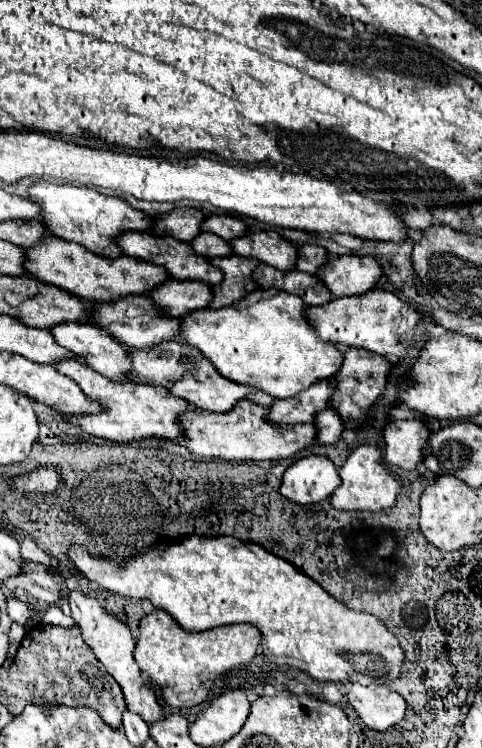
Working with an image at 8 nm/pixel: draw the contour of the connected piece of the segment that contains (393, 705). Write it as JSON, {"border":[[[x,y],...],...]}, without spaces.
{"border":[[[352,684],[348,700],[360,714],[364,724],[372,730],[386,732],[406,716],[408,704],[404,698],[388,686],[360,686]]]}

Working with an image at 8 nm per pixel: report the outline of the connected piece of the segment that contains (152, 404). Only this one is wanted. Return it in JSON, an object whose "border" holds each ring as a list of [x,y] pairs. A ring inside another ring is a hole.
{"border":[[[74,360],[60,362],[56,370],[62,374],[68,374],[90,400],[96,400],[104,406],[100,414],[82,414],[82,416],[64,418],[70,424],[80,426],[84,432],[104,440],[112,440],[112,442],[132,442],[132,440],[144,440],[144,438],[184,440],[184,434],[180,430],[180,414],[190,410],[190,404],[186,400],[180,400],[178,396],[172,396],[166,388],[136,384],[132,380],[112,382],[100,376],[96,370],[82,366]]]}

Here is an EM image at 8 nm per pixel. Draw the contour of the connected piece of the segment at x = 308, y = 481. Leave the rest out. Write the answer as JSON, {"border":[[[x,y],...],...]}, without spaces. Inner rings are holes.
{"border":[[[306,456],[284,472],[280,492],[296,504],[316,504],[328,498],[338,486],[338,470],[326,456]]]}

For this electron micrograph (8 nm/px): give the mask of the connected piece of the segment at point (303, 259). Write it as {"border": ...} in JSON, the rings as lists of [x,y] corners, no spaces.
{"border":[[[304,244],[298,248],[298,266],[296,266],[298,270],[316,274],[326,262],[328,262],[326,248],[316,246],[316,244]]]}

